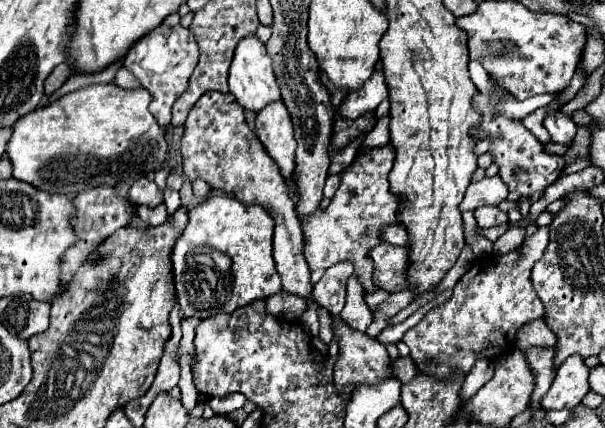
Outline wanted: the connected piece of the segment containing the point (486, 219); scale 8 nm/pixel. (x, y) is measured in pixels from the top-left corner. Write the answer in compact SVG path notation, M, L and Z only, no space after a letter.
M479 207L479 209L475 209L475 219L477 219L477 225L481 229L489 229L489 227L495 227L495 225L501 225L501 223L509 223L507 213L499 211L497 207Z

